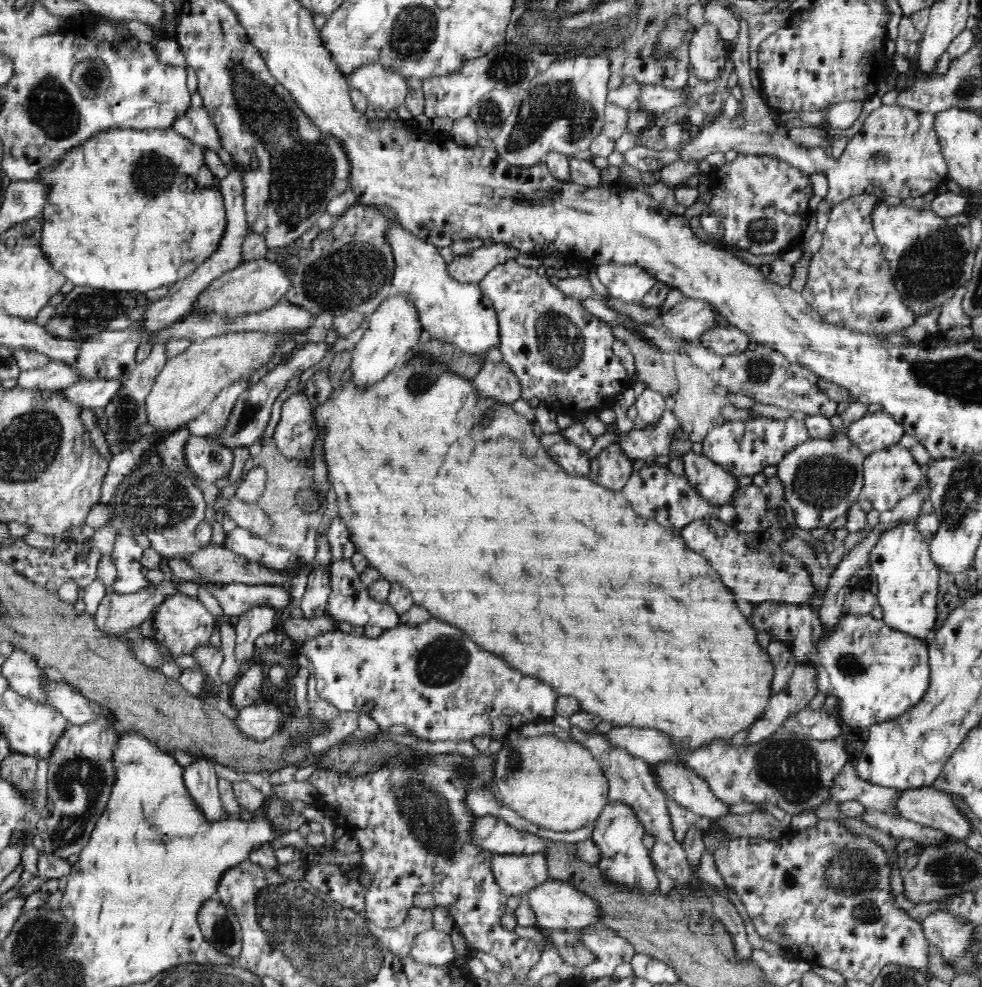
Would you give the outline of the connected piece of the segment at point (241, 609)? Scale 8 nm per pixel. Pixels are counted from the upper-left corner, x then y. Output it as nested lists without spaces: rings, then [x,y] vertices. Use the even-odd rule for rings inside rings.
[[[205,580],[206,588],[218,600],[224,615],[236,619],[254,606],[269,606],[278,614],[292,606],[289,588],[242,583],[214,583]]]

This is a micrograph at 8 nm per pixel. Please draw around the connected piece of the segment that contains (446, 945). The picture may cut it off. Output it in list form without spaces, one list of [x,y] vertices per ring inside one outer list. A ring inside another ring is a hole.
[[[430,929],[414,937],[410,957],[419,963],[430,966],[446,966],[457,954],[450,935]]]

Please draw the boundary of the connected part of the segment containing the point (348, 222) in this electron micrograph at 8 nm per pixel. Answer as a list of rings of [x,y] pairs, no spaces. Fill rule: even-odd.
[[[355,204],[347,209],[343,215],[334,219],[330,229],[320,231],[308,245],[301,246],[298,254],[278,262],[290,281],[283,299],[316,317],[322,312],[333,312],[336,316],[339,312],[350,310],[360,312],[367,318],[371,316],[378,305],[393,293],[391,282],[394,259],[391,248],[383,239],[383,232],[389,222],[390,218],[368,205]]]

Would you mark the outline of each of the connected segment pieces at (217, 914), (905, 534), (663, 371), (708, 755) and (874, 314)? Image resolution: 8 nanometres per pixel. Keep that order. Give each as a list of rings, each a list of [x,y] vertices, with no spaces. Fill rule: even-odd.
[[[216,897],[202,905],[197,917],[206,940],[215,949],[237,961],[242,954],[243,936],[238,916]]]
[[[900,519],[894,525],[885,528],[876,539],[873,547],[869,550],[868,564],[872,572],[875,572],[879,591],[876,596],[883,610],[883,621],[891,628],[906,632],[911,636],[928,640],[930,630],[936,623],[937,588],[939,585],[939,570],[930,555],[930,543],[925,540],[922,533],[918,531],[918,521],[911,519]]]
[[[612,328],[614,336],[622,340],[634,356],[637,376],[647,384],[649,389],[661,392],[665,397],[678,394],[678,375],[674,367],[674,356],[658,352],[645,340],[625,328]]]
[[[780,730],[752,747],[714,743],[687,757],[687,767],[708,781],[710,789],[721,801],[729,805],[742,802],[773,804],[784,810],[788,819],[830,804],[830,786],[847,764],[847,756],[842,737],[819,741]]]
[[[856,196],[832,207],[830,220],[822,232],[822,246],[809,264],[808,281],[802,290],[804,299],[826,322],[856,332],[884,336],[906,330],[916,316],[901,301],[882,254],[873,225],[873,210],[878,198]]]

